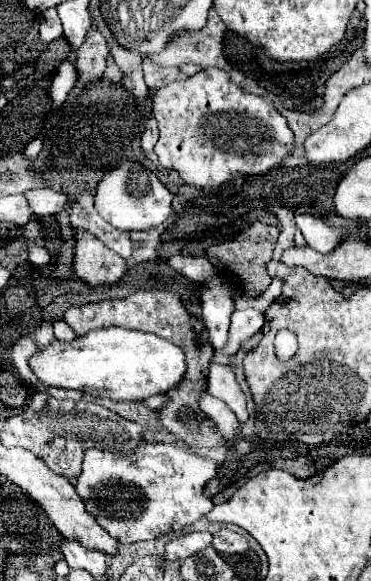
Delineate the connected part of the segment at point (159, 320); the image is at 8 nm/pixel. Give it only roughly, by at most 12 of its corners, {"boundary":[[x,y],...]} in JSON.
{"boundary":[[170,289],[70,307],[76,335],[116,325],[186,353],[158,409],[190,449],[234,443],[198,405],[214,357],[204,323]]}

